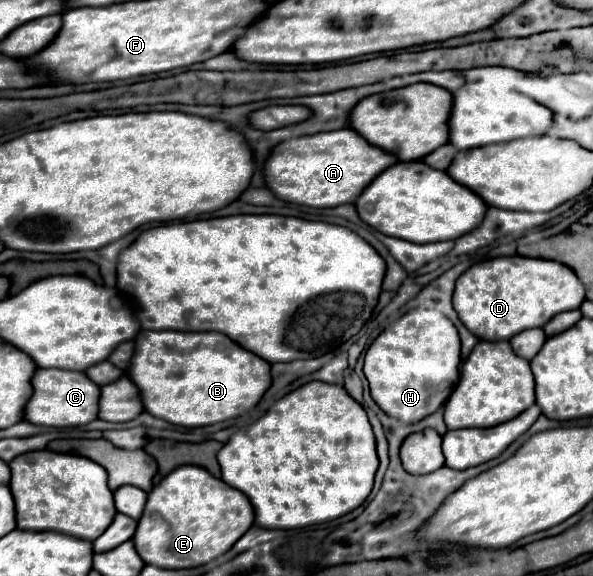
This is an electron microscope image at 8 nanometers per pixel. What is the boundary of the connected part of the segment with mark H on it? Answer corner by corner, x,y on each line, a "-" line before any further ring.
411,309
391,321
365,353
363,373
377,405
401,421
421,421
435,413
451,395
459,381
457,365
461,361
459,335
455,325
439,311

